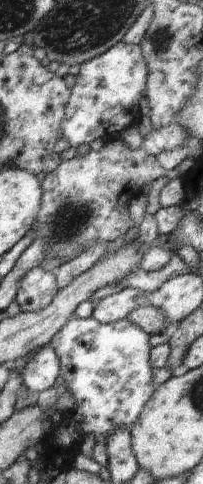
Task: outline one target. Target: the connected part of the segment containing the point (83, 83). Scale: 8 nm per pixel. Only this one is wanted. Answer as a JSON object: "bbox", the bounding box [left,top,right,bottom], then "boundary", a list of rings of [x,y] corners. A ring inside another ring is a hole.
{"bbox":[61,42,147,146],"boundary":[[[118,42],[87,62],[80,65],[75,85],[70,88],[70,99],[65,118],[61,122],[61,135],[67,144],[81,146],[100,138],[104,143],[119,140],[121,133],[133,125],[145,125],[139,111],[142,97],[147,96],[147,66],[141,46]]]}

